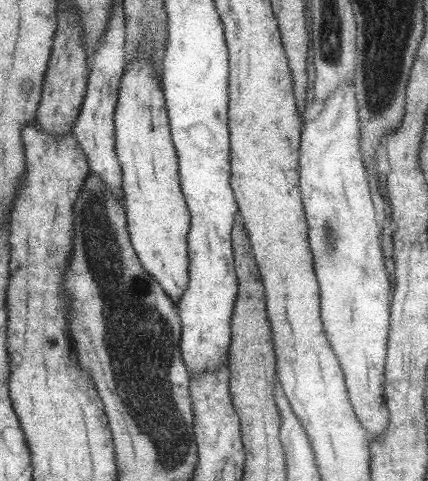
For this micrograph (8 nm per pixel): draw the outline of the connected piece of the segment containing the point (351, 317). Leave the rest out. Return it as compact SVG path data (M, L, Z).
M353 83L343 84L341 88L337 88L335 92L323 101L322 110L316 118L303 122L300 131L299 158L298 158L298 188L303 202L304 216L308 227L308 246L312 253L313 269L316 280L318 281L318 292L320 302L320 318L322 328L325 332L329 347L333 350L338 364L343 372L344 384L346 392L353 408L355 417L359 420L361 427L373 436L381 435L389 423L388 409L384 400L384 359L386 356L386 343L389 329L390 309L387 300L387 291L389 291L389 279L387 272L383 266L383 254L381 254L380 242L377 241L378 228L375 223L375 214L373 214L373 203L369 198L369 186L367 186L366 171L361 162L361 153L358 150L360 142L360 125L357 115L357 104L355 99L355 91Z

